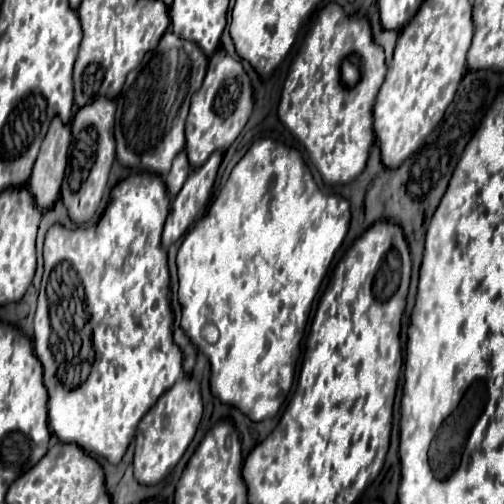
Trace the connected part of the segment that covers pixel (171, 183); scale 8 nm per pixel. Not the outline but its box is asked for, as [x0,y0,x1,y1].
[165,151,191,197]

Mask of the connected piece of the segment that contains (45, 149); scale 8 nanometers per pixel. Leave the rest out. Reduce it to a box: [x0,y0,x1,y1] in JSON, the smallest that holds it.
[29,117,69,209]

